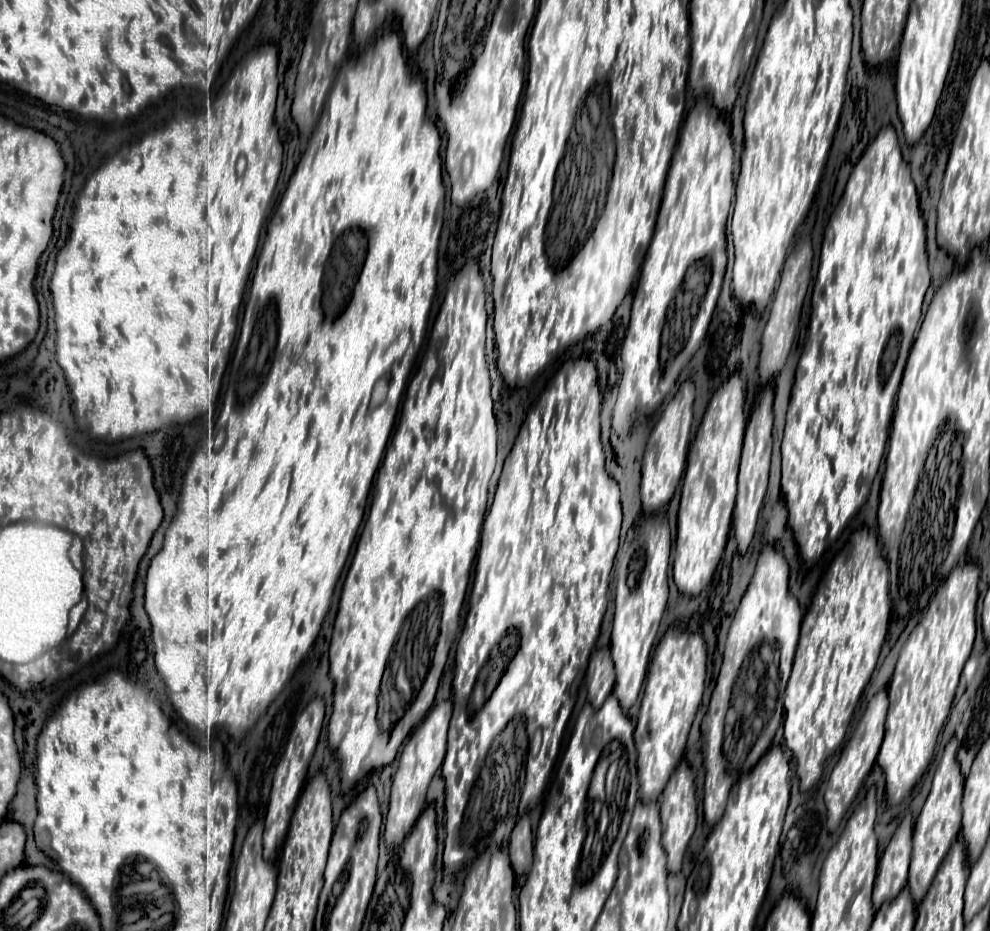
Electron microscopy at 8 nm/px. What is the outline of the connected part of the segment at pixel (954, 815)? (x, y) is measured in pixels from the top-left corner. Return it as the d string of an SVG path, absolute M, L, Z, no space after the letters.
M951 737L949 743L943 749L939 763L937 763L933 783L931 783L931 791L929 791L925 803L923 803L923 809L921 809L917 823L915 823L915 829L913 829L913 855L911 855L911 869L909 869L909 891L911 891L911 895L917 903L925 897L941 861L945 859L951 843L957 839L957 833L961 829L961 797L963 797L965 777L961 775L961 769L959 769L957 747L959 747L957 737Z

